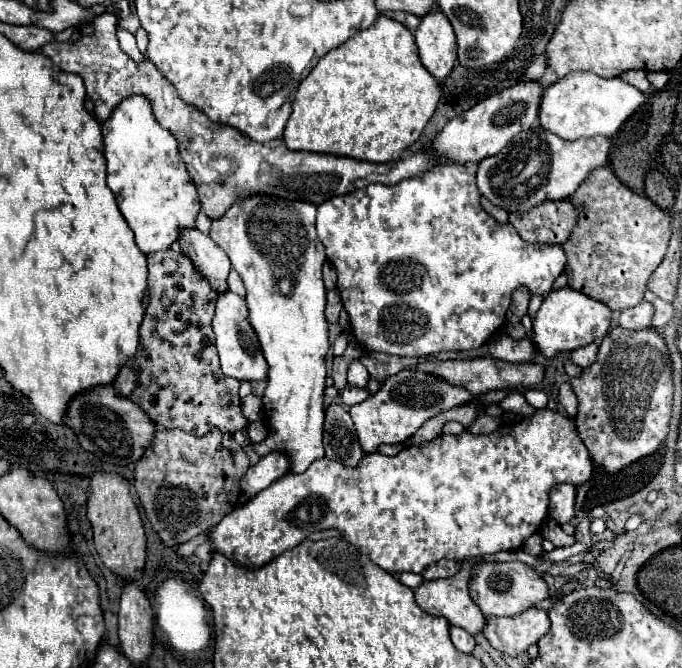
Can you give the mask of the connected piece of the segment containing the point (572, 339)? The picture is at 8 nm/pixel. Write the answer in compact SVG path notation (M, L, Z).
M571 288L553 290L545 296L539 312L533 318L533 344L539 354L553 358L557 352L573 352L591 342L599 342L607 334L609 324L611 310L603 302Z

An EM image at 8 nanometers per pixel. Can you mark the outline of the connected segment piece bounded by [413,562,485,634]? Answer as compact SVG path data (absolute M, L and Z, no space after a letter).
M463 564L461 570L453 576L453 578L445 578L445 580L431 580L431 582L423 582L419 588L415 588L415 602L419 604L419 608L423 608L427 614L435 614L435 616L443 616L449 620L451 626L459 626L465 628L469 634L481 634L483 626L485 626L485 616L483 612L479 612L479 606L475 602L471 602L469 596L469 578L471 578L471 568L473 564Z

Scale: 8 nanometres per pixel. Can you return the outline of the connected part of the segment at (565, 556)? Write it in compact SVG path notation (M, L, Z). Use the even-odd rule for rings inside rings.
M575 542L575 544L569 546L569 548L553 548L551 552L543 552L539 558L541 558L541 560L547 560L547 562L563 562L563 560L569 560L571 556L583 552L585 548L587 548L585 544Z

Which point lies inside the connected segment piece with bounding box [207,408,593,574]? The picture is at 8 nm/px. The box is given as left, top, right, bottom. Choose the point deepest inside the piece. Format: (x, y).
(457, 496)

